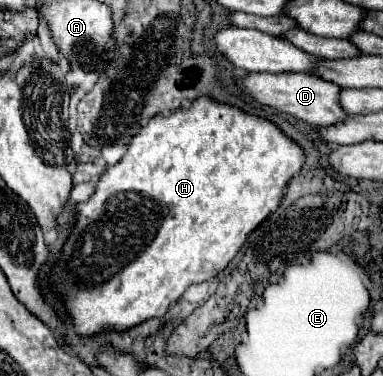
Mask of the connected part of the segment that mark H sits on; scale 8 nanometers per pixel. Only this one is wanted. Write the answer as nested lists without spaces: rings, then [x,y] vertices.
[[[208,95],[198,97],[186,109],[172,111],[168,117],[156,115],[154,119],[150,119],[148,127],[142,127],[142,131],[130,141],[128,153],[122,157],[122,161],[108,167],[106,173],[100,177],[96,193],[86,203],[78,205],[76,229],[72,231],[70,239],[64,243],[62,257],[54,265],[54,285],[58,285],[58,293],[62,295],[66,309],[74,319],[76,333],[82,335],[82,337],[90,337],[90,335],[102,331],[104,327],[128,329],[128,327],[134,327],[134,325],[138,325],[138,323],[142,323],[150,317],[162,317],[166,313],[170,301],[178,301],[188,285],[212,279],[218,271],[222,271],[236,257],[236,253],[244,245],[244,239],[270,213],[274,213],[278,209],[288,181],[302,171],[304,161],[306,161],[304,149],[294,139],[290,139],[276,123],[272,123],[264,117],[246,113],[246,111],[234,107],[234,105],[218,103],[218,101],[210,99]]]

